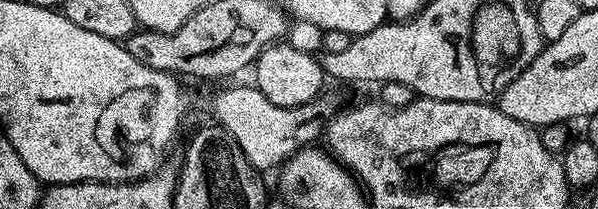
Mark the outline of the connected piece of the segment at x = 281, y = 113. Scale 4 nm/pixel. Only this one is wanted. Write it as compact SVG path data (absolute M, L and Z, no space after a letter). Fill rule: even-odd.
M256 85L229 86L221 90L213 98L209 110L213 113L212 121L222 126L228 134L235 136L239 148L243 148L243 156L259 172L276 171L293 154L312 147L316 138L324 135L326 126L338 113L339 105L333 98L322 96L295 108L283 108L279 104L271 104L267 96L257 89Z

